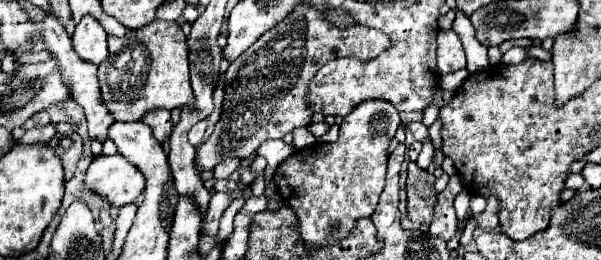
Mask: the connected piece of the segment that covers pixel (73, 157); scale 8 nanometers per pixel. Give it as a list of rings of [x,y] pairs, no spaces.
[[[72,130],[68,134],[56,134],[48,144],[52,146],[52,150],[60,156],[60,160],[64,164],[64,178],[70,180],[74,176],[80,156],[82,156],[82,138]]]

